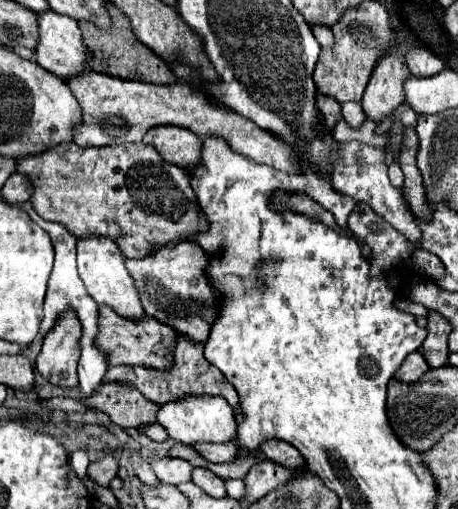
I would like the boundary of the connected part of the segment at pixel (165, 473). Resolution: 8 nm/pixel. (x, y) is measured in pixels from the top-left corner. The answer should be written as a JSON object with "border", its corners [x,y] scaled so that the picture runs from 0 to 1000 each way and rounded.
{"border":[[[352,900],[352,904],[334,904],[330,916],[334,916],[343,939],[352,947],[360,947],[360,951],[391,955],[400,947],[417,947],[421,916],[408,904],[395,904],[395,900]]]}

